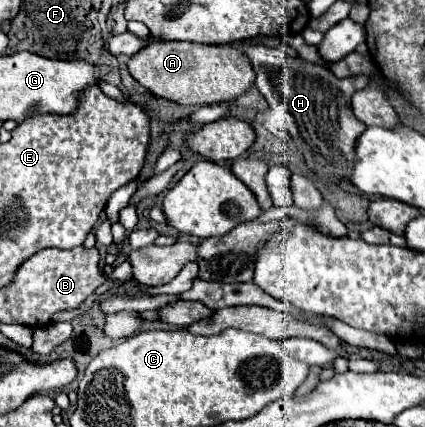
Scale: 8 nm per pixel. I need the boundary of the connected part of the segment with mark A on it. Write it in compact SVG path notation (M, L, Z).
M154 41L128 61L130 75L156 97L180 105L212 105L240 97L254 83L250 59L238 47L202 45L186 41Z

